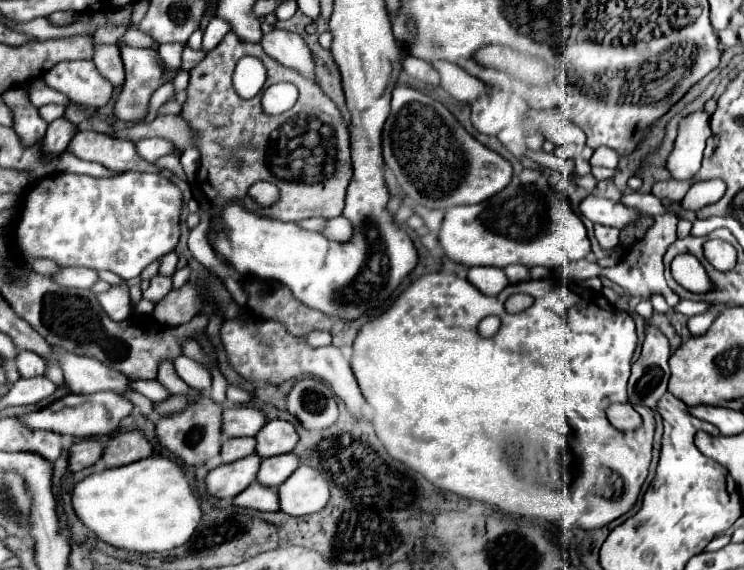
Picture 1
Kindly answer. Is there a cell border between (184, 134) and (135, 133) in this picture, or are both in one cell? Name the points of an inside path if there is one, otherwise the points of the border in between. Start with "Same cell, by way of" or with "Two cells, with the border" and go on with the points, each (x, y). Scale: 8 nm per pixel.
Same cell, by way of (159, 127)

